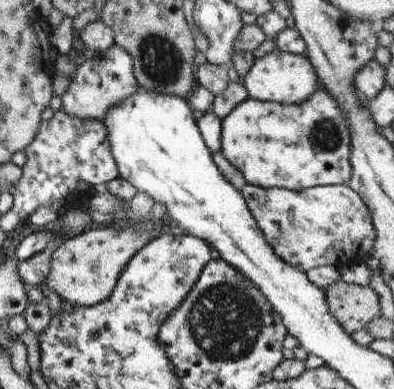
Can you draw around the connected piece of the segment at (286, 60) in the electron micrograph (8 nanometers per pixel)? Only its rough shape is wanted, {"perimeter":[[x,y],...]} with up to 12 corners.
{"perimeter":[[275,49],[242,77],[247,98],[295,105],[318,87],[304,55]]}

